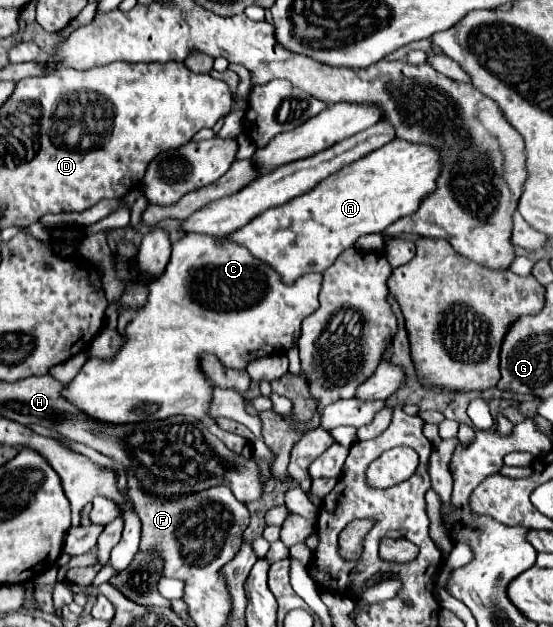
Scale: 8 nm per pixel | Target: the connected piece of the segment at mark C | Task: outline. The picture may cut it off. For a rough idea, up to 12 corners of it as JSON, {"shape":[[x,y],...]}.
{"shape":[[226,236],[172,244],[112,362],[66,398],[102,422],[210,416],[212,354],[286,354],[322,276]]}

